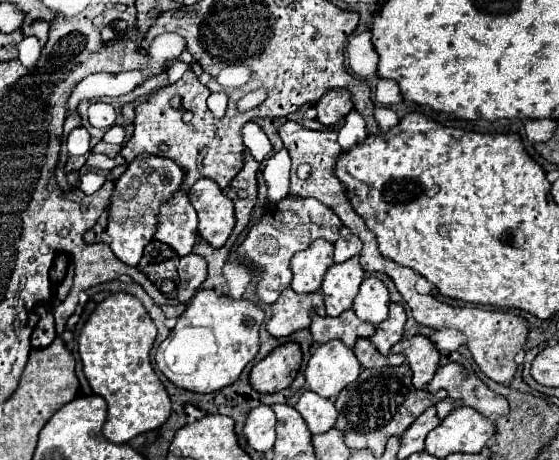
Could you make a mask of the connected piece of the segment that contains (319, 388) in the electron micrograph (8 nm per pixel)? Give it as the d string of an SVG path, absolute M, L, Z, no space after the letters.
M329 341L317 347L307 363L307 387L321 397L335 399L341 389L351 385L361 373L361 365L343 341Z

